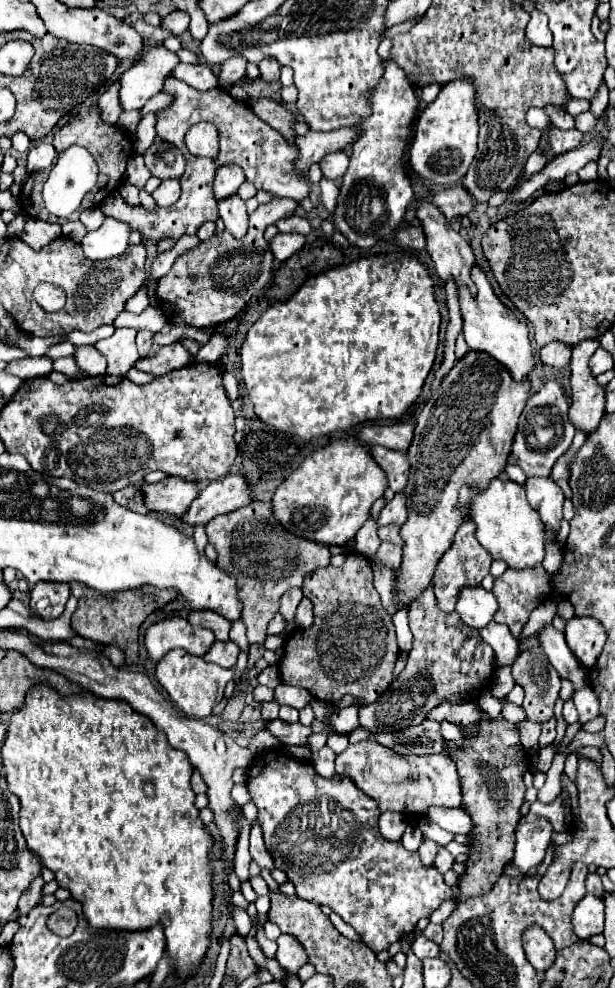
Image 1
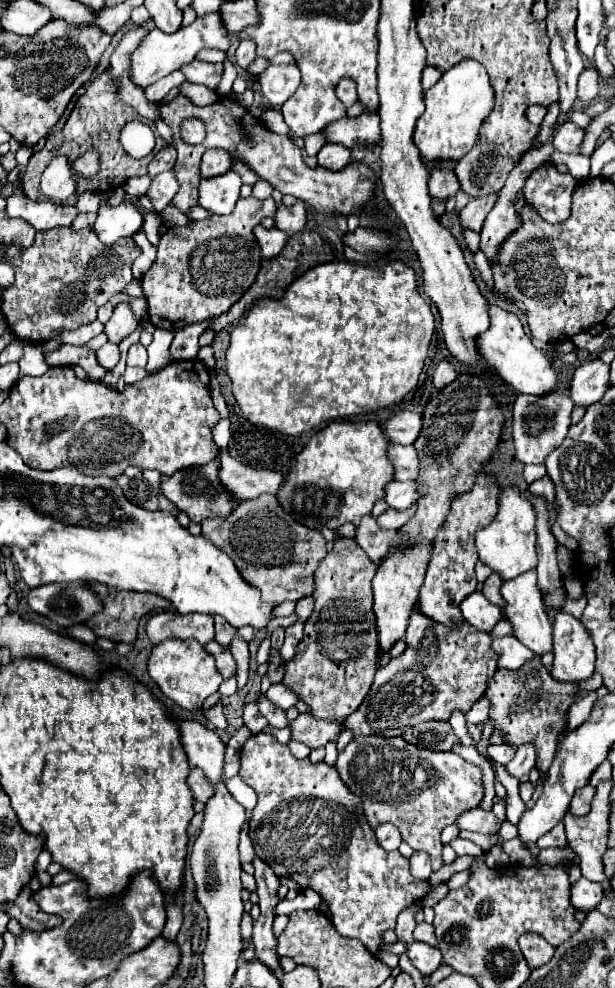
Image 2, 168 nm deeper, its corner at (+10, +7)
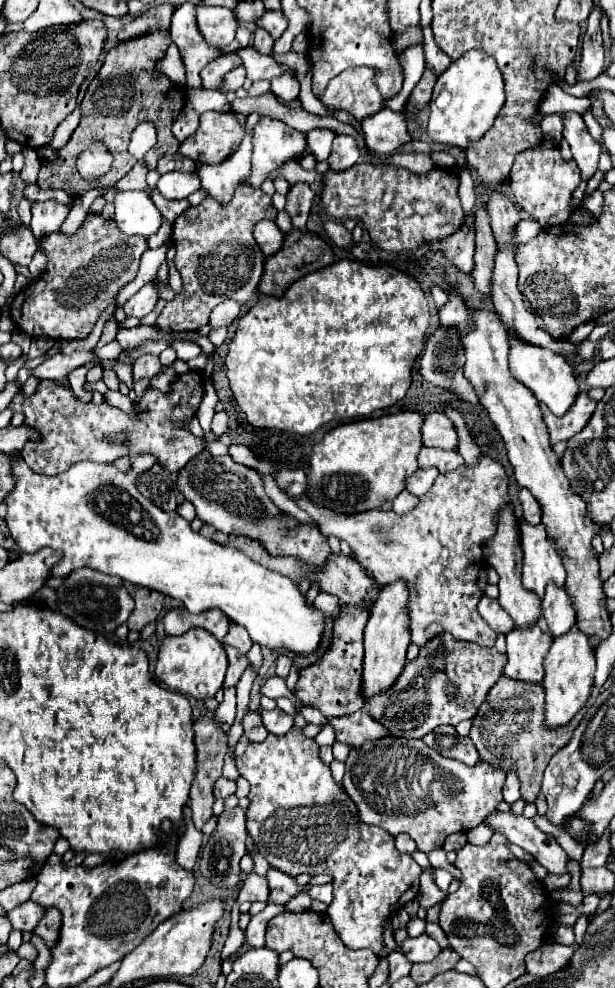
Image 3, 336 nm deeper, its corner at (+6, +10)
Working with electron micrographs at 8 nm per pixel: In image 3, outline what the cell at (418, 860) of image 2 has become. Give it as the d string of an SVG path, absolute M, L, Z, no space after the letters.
M422 872L422 876L420 876L420 892L422 892L422 896L418 896L418 902L426 910L440 904L440 902L444 902L444 898L446 898L446 892L438 890L438 886L434 884L434 878L432 878L430 872Z

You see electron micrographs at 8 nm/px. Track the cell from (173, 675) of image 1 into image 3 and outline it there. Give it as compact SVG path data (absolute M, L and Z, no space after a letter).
M192 628L182 636L166 636L156 664L156 676L162 684L166 684L170 690L194 696L196 700L212 698L224 682L224 674L228 668L224 644L218 642L210 632L202 628Z

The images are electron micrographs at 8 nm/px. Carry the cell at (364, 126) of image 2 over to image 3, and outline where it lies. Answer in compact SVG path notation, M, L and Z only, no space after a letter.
M388 108L380 110L370 118L364 118L362 128L370 152L380 158L390 156L396 148L412 140L406 124L406 116L402 112L392 112Z

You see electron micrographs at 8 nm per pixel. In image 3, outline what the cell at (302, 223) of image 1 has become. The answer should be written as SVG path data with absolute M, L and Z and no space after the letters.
M296 182L290 186L288 194L286 194L286 212L292 218L294 228L304 228L310 208L312 208L312 198L314 198L314 190L310 184L304 182Z

